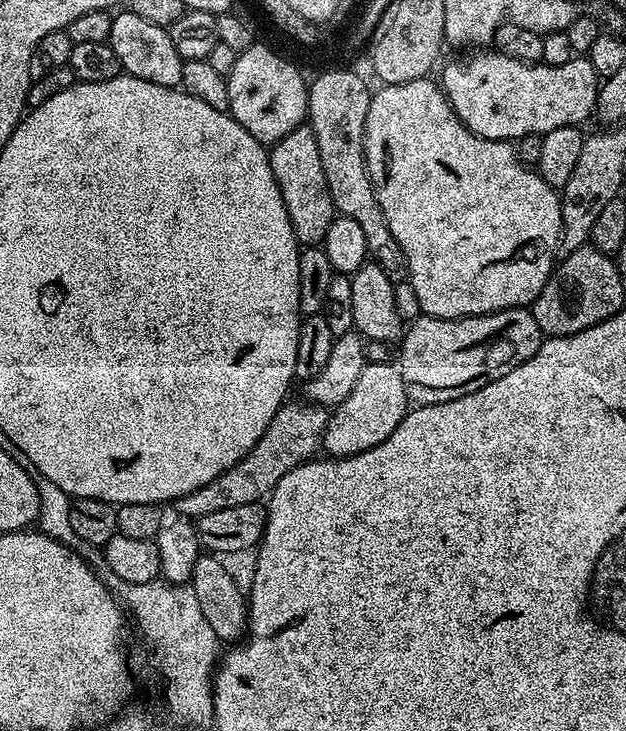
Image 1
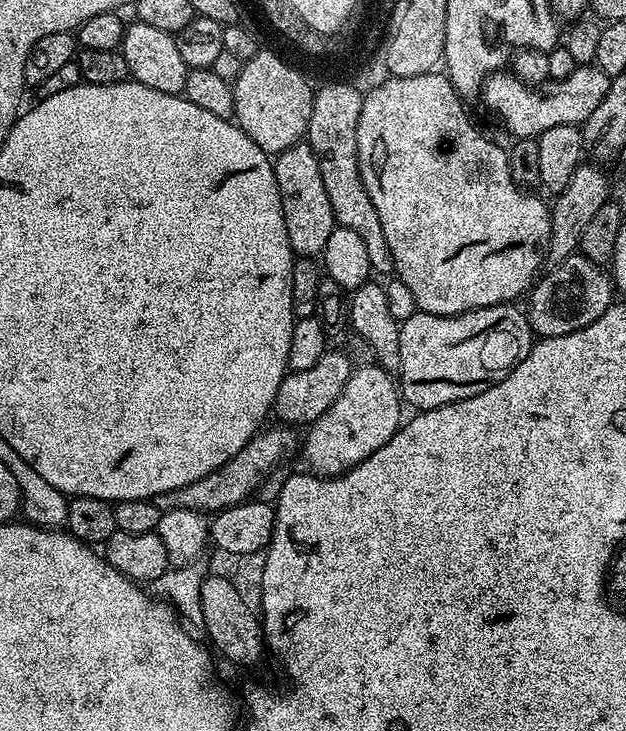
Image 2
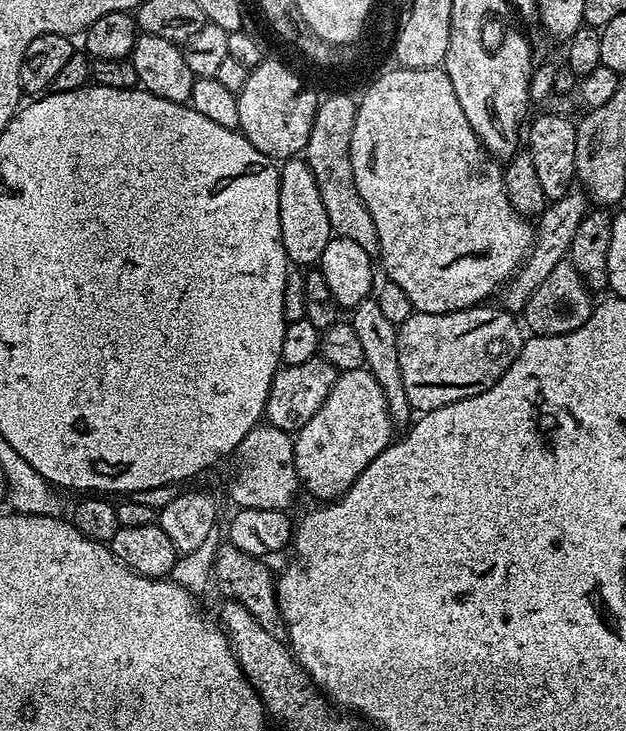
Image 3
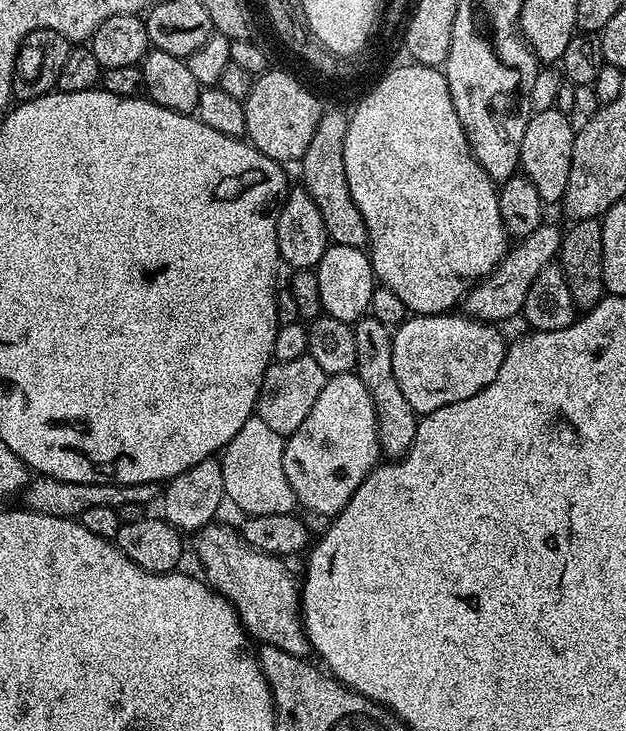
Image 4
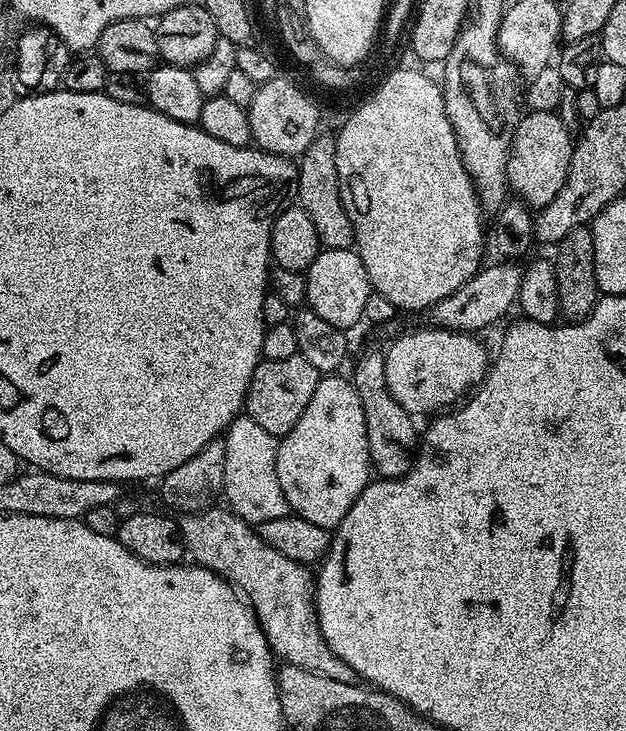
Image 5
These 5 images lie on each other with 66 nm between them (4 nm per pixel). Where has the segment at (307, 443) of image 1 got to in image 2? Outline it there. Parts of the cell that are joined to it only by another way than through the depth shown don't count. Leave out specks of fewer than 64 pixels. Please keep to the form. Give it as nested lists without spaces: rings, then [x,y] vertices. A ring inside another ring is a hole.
[[[279,426],[280,428],[268,428],[256,433],[252,441],[230,462],[218,466],[206,478],[198,478],[198,482],[190,482],[190,486],[182,486],[178,490],[170,490],[166,494],[158,494],[154,497],[156,505],[160,507],[161,513],[170,510],[194,510],[205,514],[215,514],[221,512],[223,508],[229,508],[235,504],[243,504],[245,500],[255,497],[260,488],[260,483],[291,454],[297,451],[298,436],[296,440],[297,429],[292,426]]]

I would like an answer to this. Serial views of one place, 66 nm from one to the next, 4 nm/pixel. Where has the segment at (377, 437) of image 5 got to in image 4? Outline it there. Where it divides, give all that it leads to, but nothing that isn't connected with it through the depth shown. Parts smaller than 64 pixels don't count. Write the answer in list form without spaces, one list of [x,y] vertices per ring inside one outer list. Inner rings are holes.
[[[371,314],[365,315],[354,325],[354,341],[357,350],[355,373],[370,390],[376,421],[378,422],[378,442],[380,451],[389,461],[395,462],[410,450],[414,442],[418,414],[406,402],[402,390],[398,387],[398,378],[394,378],[394,358],[392,357],[392,332]]]

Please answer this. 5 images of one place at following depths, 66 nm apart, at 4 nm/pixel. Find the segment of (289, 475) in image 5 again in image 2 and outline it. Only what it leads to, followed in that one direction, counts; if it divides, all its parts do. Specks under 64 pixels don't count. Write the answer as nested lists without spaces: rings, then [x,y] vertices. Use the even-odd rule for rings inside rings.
[[[376,362],[357,367],[334,406],[307,429],[308,437],[302,440],[307,467],[317,476],[341,476],[343,472],[349,472],[358,462],[370,458],[374,450],[382,450],[392,435],[400,431],[400,408],[402,397],[393,373]]]

